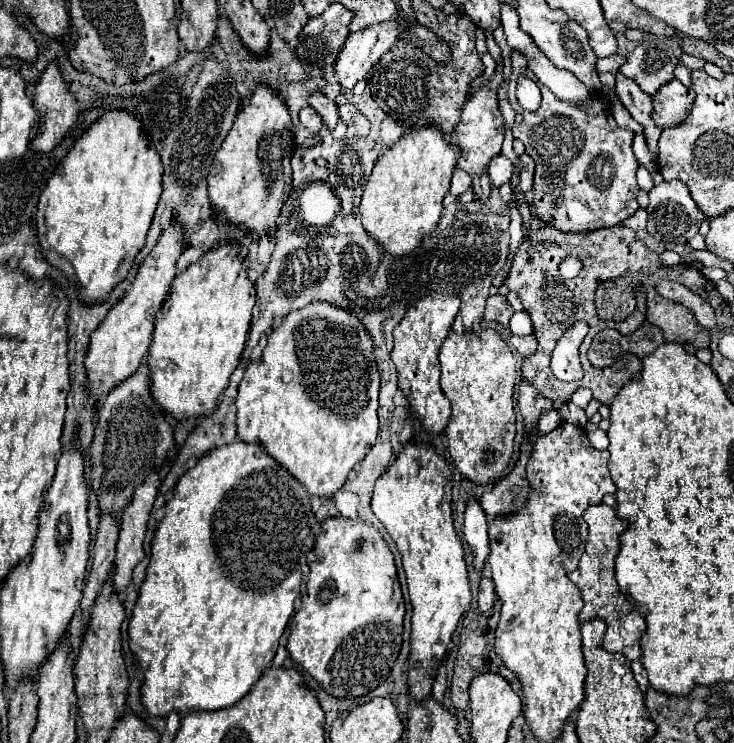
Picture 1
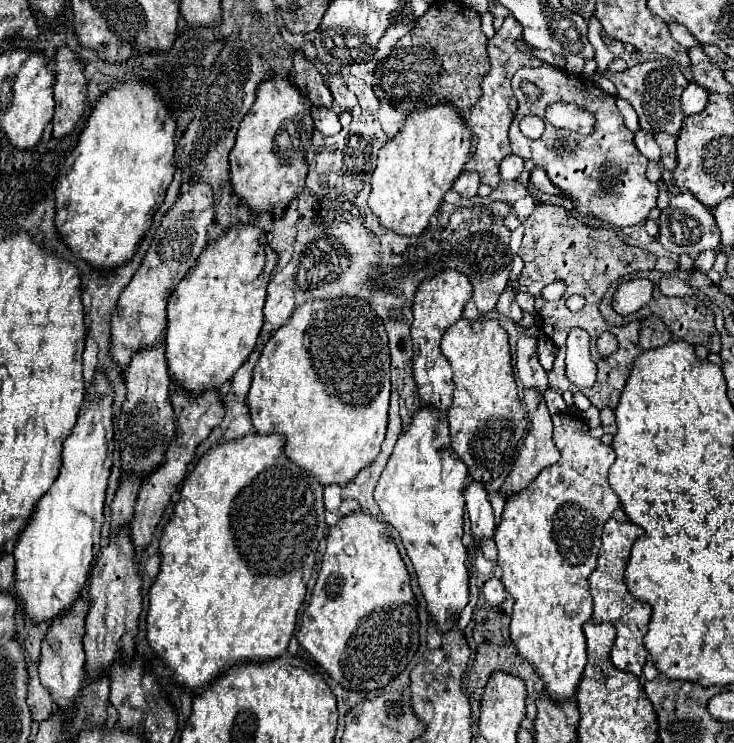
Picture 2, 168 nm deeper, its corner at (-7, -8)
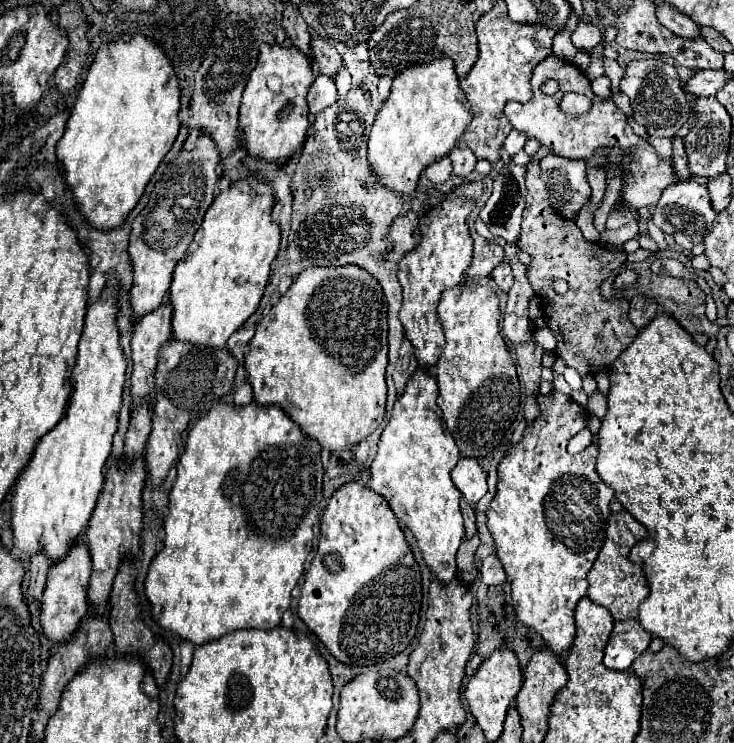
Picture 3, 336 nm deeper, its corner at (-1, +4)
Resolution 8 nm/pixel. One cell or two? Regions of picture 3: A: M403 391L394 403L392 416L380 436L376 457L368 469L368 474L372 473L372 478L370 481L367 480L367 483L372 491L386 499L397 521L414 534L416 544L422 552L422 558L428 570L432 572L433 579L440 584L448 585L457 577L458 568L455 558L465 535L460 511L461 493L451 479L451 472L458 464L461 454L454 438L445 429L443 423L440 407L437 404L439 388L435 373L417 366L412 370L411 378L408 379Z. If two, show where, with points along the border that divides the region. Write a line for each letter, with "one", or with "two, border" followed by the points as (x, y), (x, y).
A: one

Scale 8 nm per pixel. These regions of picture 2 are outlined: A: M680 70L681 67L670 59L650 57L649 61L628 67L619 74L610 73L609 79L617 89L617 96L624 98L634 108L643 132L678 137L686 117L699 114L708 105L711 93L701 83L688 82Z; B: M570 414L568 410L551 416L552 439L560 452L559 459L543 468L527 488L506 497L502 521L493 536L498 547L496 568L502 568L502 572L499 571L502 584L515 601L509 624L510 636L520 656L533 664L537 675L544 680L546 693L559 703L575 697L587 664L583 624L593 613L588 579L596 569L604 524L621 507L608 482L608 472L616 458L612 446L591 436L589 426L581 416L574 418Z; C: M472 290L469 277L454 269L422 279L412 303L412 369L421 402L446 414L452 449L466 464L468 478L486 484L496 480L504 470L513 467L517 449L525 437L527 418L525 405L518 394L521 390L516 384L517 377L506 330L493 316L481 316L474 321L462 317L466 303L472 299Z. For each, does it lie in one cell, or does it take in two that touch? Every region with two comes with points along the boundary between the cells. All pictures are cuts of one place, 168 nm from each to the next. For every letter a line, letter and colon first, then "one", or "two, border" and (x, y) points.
A: two, border (689, 82), (680, 96), (680, 108), (686, 116)
B: one
C: two, border (461, 317), (443, 332), (439, 344), (452, 370), (453, 389), (446, 413)

